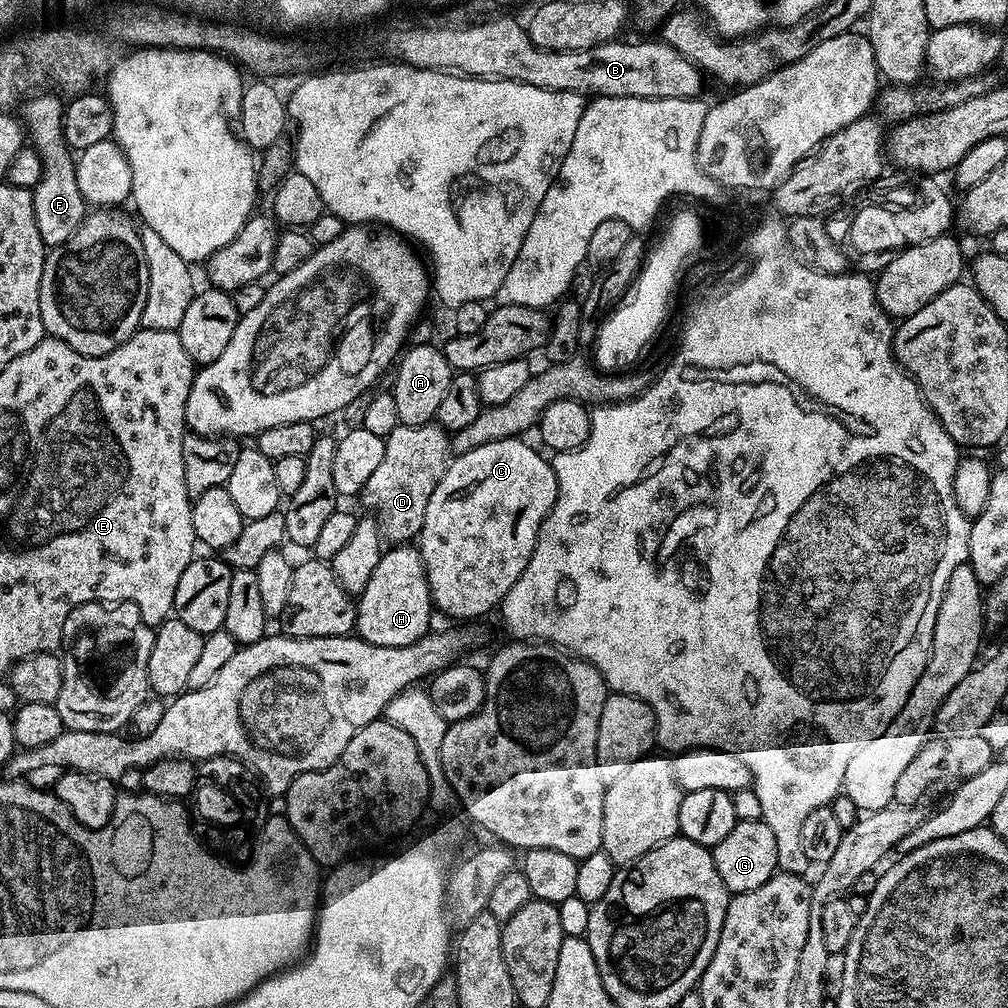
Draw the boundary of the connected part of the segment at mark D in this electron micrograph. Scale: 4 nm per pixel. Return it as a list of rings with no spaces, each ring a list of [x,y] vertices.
[[[439,423],[420,426],[400,424],[386,437],[382,463],[370,474],[362,493],[362,501],[373,508],[380,535],[389,545],[399,546],[415,541],[426,518],[426,502],[434,494],[434,486],[450,463],[450,436]]]

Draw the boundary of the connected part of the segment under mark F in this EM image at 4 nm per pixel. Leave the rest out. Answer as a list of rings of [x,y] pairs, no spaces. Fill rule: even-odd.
[[[36,94],[25,99],[22,104],[22,124],[27,139],[42,158],[42,178],[31,189],[32,213],[38,226],[41,245],[48,250],[62,246],[62,242],[66,242],[70,234],[78,230],[86,215],[86,201],[82,198],[82,190],[78,190],[76,160],[62,134],[64,106],[65,101],[56,94]]]

